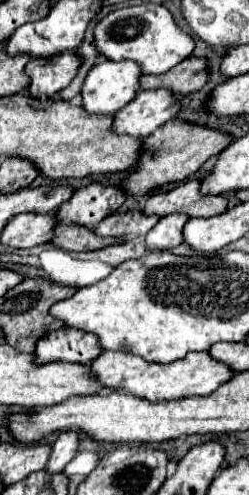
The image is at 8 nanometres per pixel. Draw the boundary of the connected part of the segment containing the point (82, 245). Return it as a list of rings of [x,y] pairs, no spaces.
[[[60,222],[52,244],[62,248],[62,250],[72,250],[72,252],[88,252],[88,250],[100,250],[112,244],[122,244],[124,238],[102,238],[90,232],[86,226],[74,226],[74,224],[64,224]]]

